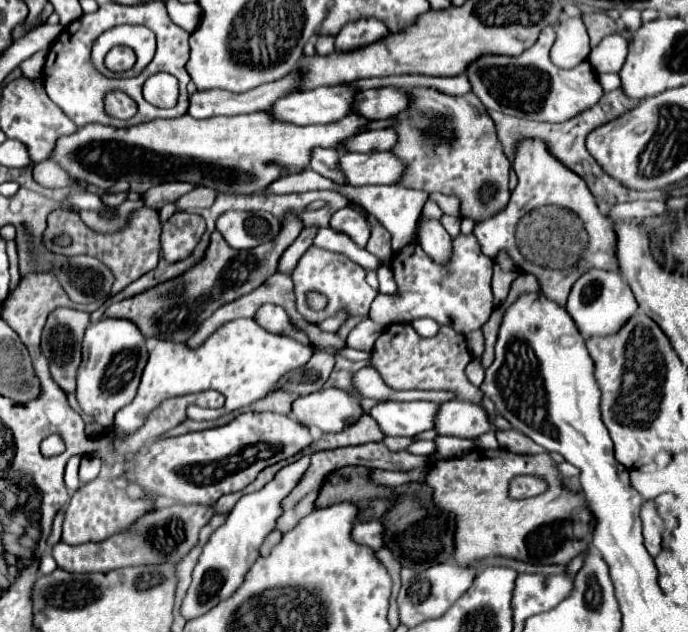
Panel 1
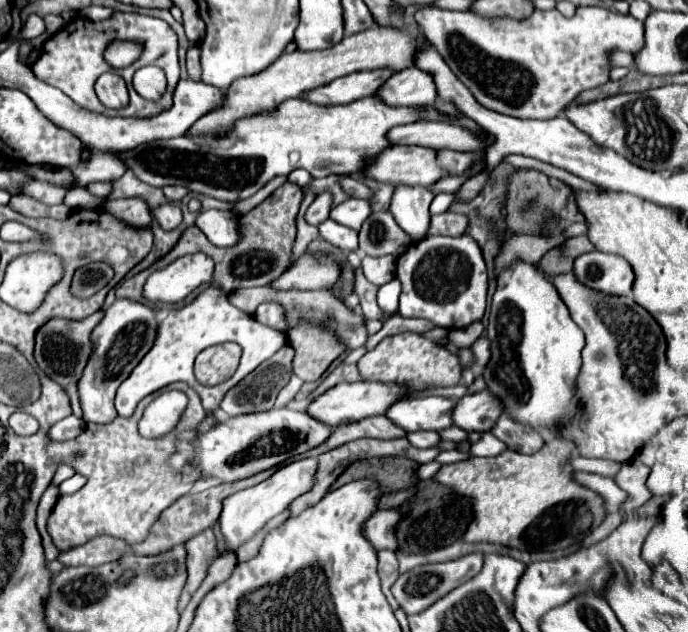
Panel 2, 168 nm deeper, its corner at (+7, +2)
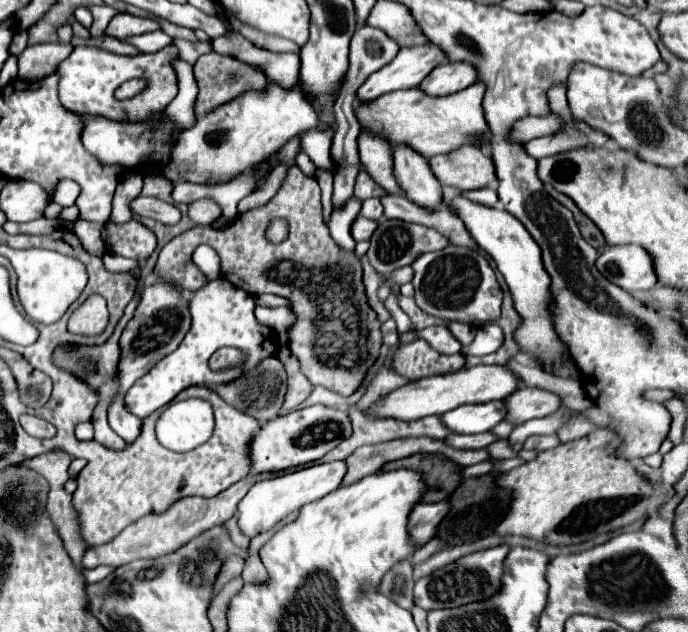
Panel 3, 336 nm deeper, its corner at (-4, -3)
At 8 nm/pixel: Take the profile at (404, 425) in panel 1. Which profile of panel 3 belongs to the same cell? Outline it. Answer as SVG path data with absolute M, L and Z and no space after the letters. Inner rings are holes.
M503 402L463 404L455 410L441 414L441 422L455 434L481 434L491 430L505 416Z

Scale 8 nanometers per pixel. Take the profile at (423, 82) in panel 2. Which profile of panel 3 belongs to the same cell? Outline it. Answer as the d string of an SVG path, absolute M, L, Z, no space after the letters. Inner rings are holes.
M439 64L431 74L419 84L419 90L427 96L449 96L461 92L477 80L475 70L469 64Z

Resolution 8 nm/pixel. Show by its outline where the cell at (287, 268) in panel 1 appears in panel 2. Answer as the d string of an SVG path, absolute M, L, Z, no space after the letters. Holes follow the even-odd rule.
M324 191L324 193L320 193L320 195L312 201L312 205L308 207L308 211L306 211L306 221L308 221L310 225L320 225L324 219L328 219L330 209L332 209L332 193L330 193L330 191Z

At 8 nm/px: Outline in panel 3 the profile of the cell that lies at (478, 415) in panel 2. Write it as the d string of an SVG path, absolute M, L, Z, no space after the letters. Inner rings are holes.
M521 386L511 396L507 396L503 404L505 404L503 422L511 422L513 426L519 426L531 418L539 418L555 412L561 406L561 400L553 392Z

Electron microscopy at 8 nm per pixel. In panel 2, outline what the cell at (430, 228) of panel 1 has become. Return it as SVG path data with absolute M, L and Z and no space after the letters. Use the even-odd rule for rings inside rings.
M396 185L390 201L390 213L398 225L414 239L424 239L430 225L430 203L434 193L430 187L422 185Z

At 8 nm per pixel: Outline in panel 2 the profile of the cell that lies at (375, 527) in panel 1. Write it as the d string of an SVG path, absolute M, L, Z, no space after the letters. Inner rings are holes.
M386 509L376 511L366 521L366 537L376 549L390 549L396 551L396 525L400 521L400 509Z

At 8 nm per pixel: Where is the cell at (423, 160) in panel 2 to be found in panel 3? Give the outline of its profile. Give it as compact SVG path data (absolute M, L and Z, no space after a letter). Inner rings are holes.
M461 146L453 152L431 156L429 166L443 188L465 192L495 182L495 164L491 156L485 156L475 146Z

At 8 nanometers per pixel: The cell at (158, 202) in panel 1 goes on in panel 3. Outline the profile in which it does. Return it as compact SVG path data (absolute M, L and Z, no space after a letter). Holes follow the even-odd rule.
M131 218L125 224L107 222L105 230L107 230L109 248L125 258L133 258L141 262L149 258L157 246L157 236L135 218Z

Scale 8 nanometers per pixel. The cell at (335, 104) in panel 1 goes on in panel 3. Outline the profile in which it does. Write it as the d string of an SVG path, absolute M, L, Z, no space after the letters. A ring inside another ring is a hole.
M433 44L431 48L401 48L391 64L385 64L363 82L357 90L357 100L369 102L395 90L417 88L421 80L441 62L445 62L443 52L439 52Z

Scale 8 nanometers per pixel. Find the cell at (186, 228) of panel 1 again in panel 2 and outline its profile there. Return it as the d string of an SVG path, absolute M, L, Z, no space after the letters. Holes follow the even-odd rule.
M164 203L164 205L158 205L156 209L152 209L152 217L160 223L162 229L170 231L170 229L180 225L182 211L176 205L172 205L172 203Z

